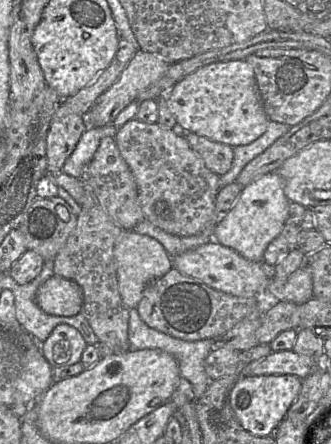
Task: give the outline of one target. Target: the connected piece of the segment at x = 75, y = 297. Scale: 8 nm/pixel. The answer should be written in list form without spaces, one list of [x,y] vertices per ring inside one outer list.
[[[53,275],[38,288],[36,303],[47,314],[72,317],[82,312],[83,293],[76,282]]]

